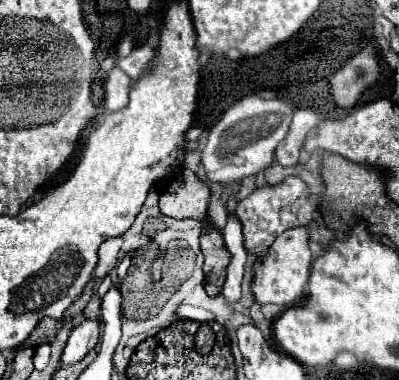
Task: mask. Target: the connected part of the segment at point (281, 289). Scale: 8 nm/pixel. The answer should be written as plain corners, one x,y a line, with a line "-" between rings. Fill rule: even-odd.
294,227
276,237
272,247
268,249
268,255
254,265
254,281
252,291
256,295
256,301
260,305
264,303
276,303
290,307
294,301
298,301
308,285
310,277
310,265
312,265
312,253
308,247
308,227

